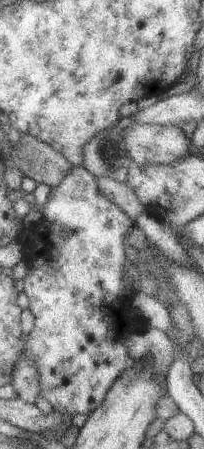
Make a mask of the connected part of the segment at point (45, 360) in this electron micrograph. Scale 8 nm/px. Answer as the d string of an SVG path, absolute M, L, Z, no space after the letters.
M73 166L66 176L56 185L50 187L48 201L42 207L40 219L29 226L31 235L28 242L22 242L23 255L29 265L29 271L24 281L23 293L28 297L28 309L34 316L34 327L26 336L22 354L26 356L37 369L39 378L39 396L44 398L53 410L72 417L74 414L90 414L104 400L110 385L121 375L121 372L128 366L129 358L127 355L126 339L128 334L137 328L140 320L134 315L131 301L137 289L125 292L125 283L123 282L123 270L127 261L132 258L131 249L126 244L126 236L134 228L133 220L114 203L110 203L96 187L96 177L86 171L82 166Z

